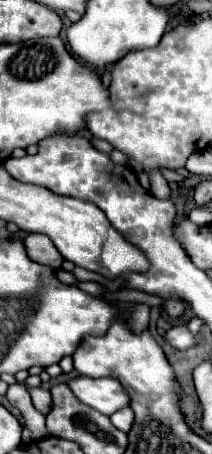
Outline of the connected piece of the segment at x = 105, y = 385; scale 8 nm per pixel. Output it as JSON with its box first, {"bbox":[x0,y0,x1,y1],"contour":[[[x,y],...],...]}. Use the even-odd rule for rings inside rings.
{"bbox":[67,377,129,415],"contour":[[[75,377],[69,379],[67,385],[81,403],[97,409],[103,415],[111,415],[113,411],[119,411],[129,405],[129,397],[123,391],[121,383],[111,377]]]}

